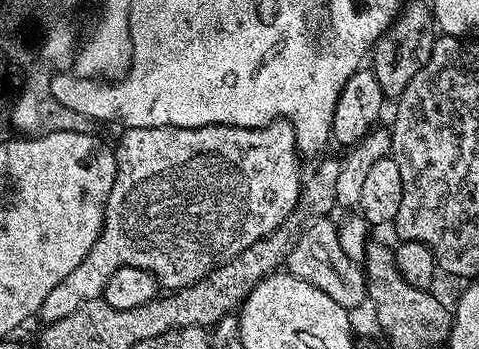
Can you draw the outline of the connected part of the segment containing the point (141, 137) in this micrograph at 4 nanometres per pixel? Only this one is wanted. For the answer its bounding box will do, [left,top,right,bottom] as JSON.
[39,120,303,324]

